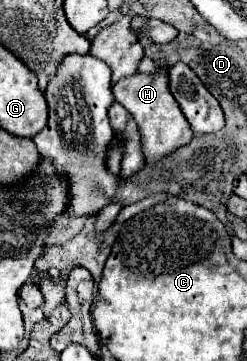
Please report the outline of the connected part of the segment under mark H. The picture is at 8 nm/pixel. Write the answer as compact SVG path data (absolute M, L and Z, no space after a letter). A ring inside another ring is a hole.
M158 66L156 74L136 72L132 76L120 78L112 86L112 92L116 102L120 102L134 116L142 132L146 164L158 164L162 158L166 158L168 154L172 154L180 146L186 146L192 140L192 128L168 88L168 66Z

